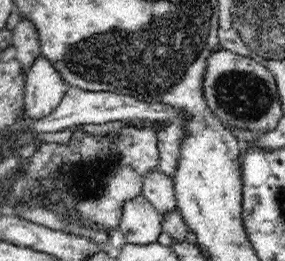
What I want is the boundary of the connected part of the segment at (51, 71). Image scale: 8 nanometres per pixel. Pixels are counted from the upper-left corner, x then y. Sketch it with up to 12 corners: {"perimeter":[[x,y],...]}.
{"perimeter":[[43,53],[25,76],[23,117],[40,119],[69,88]]}

